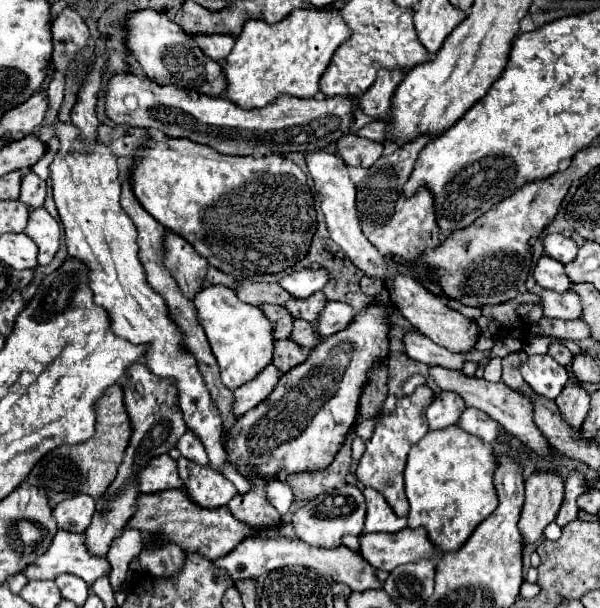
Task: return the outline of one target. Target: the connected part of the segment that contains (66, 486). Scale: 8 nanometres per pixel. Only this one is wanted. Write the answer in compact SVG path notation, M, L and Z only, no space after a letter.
M113 384L111 388L107 388L105 396L97 402L95 434L83 444L61 446L45 454L31 470L27 482L37 488L43 488L51 504L59 504L61 500L67 500L77 494L89 494L97 498L115 480L117 468L125 458L129 440L131 440L131 422L123 402L123 386Z

